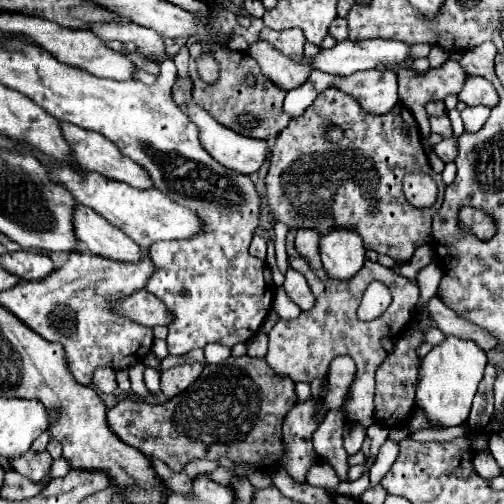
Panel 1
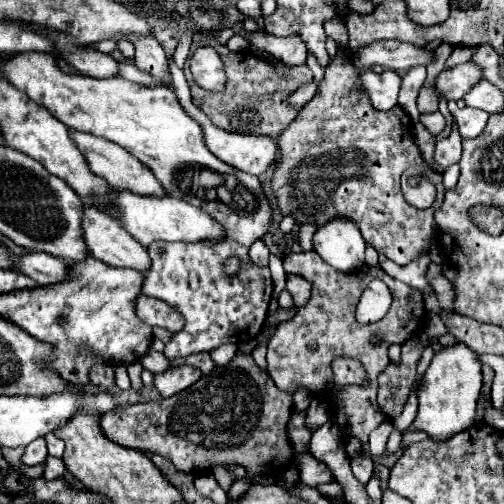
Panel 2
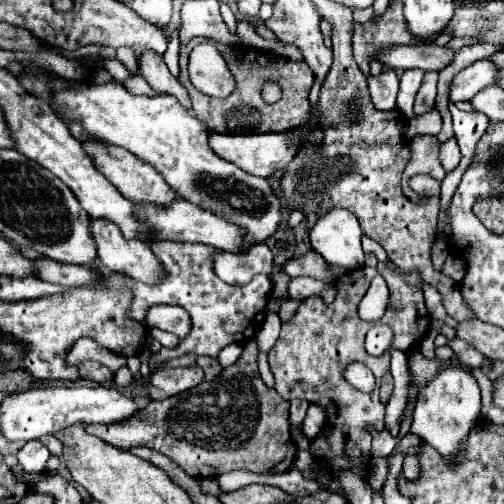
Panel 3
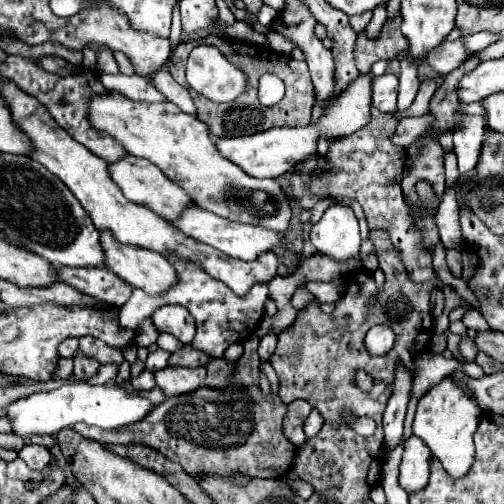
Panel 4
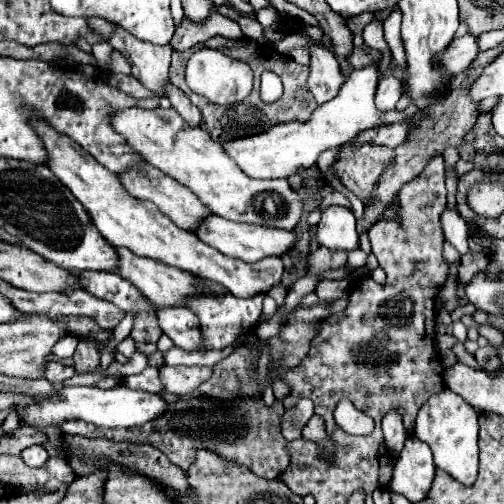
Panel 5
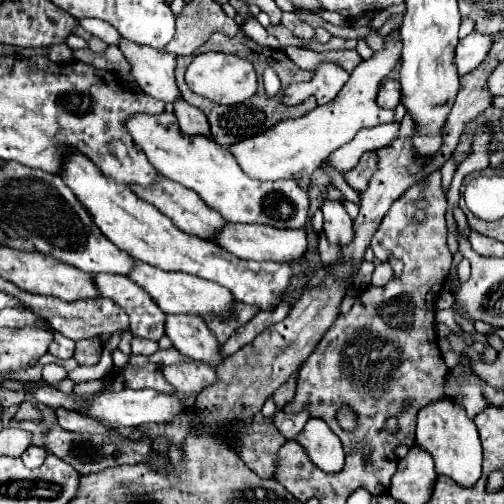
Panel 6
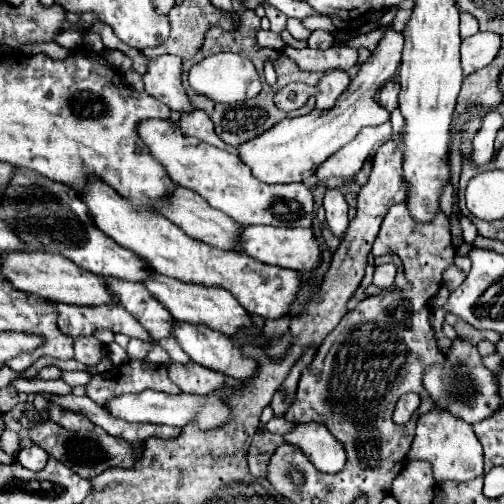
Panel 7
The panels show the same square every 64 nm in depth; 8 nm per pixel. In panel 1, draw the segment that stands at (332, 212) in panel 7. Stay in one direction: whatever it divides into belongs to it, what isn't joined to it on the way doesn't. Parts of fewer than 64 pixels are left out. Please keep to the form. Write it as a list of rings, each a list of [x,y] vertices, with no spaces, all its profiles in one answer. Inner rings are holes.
[[[336,230],[320,238],[322,266],[336,280],[352,278],[364,264],[364,244],[356,232]]]

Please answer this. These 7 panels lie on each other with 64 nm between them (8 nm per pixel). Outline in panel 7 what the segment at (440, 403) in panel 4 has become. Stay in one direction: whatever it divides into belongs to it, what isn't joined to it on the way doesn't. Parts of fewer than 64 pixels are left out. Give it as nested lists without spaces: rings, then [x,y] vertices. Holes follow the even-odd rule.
[[[432,408],[430,412],[418,418],[416,436],[408,452],[408,458],[432,462],[436,482],[468,482],[482,476],[482,444],[478,442],[472,424],[466,424],[462,418],[454,416],[452,412],[446,412],[444,408]]]

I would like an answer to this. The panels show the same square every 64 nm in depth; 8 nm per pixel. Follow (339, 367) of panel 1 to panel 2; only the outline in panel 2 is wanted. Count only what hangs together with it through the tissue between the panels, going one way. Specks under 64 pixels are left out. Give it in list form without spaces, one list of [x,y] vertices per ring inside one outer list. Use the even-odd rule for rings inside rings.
[[[336,358],[332,362],[332,374],[334,374],[334,384],[340,388],[366,382],[364,368],[360,366],[360,362],[356,362],[352,358]]]

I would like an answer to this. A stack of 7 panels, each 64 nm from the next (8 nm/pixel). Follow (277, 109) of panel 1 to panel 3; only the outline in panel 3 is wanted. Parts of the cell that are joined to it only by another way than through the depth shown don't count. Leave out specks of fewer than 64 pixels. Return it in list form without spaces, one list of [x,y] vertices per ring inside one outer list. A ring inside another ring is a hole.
[[[194,38],[188,42],[188,46],[182,48],[180,52],[180,82],[186,86],[192,108],[196,116],[214,132],[222,134],[266,134],[266,132],[286,132],[292,130],[308,120],[310,112],[310,102],[308,102],[308,92],[314,84],[314,74],[308,68],[306,62],[292,62],[284,60],[280,56],[272,56],[268,52],[260,52],[248,46],[220,46],[220,54],[224,56],[230,72],[234,74],[236,80],[236,90],[226,96],[226,98],[212,98],[202,92],[198,92],[190,78],[188,78],[188,54],[192,48],[200,42],[212,42],[206,38]],[[272,60],[272,62],[270,62]],[[272,80],[282,88],[282,98],[276,104],[264,104],[262,100],[262,86]]]

